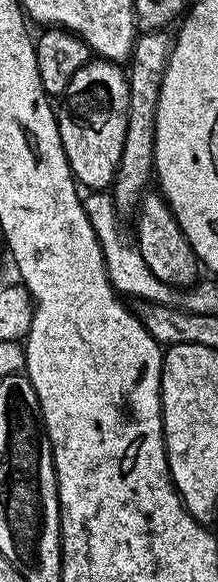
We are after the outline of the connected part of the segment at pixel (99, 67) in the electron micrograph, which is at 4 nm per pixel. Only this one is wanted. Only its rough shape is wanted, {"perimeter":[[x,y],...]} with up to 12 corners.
{"perimeter":[[89,61],[57,127],[84,189],[112,187],[127,136],[126,71]]}

